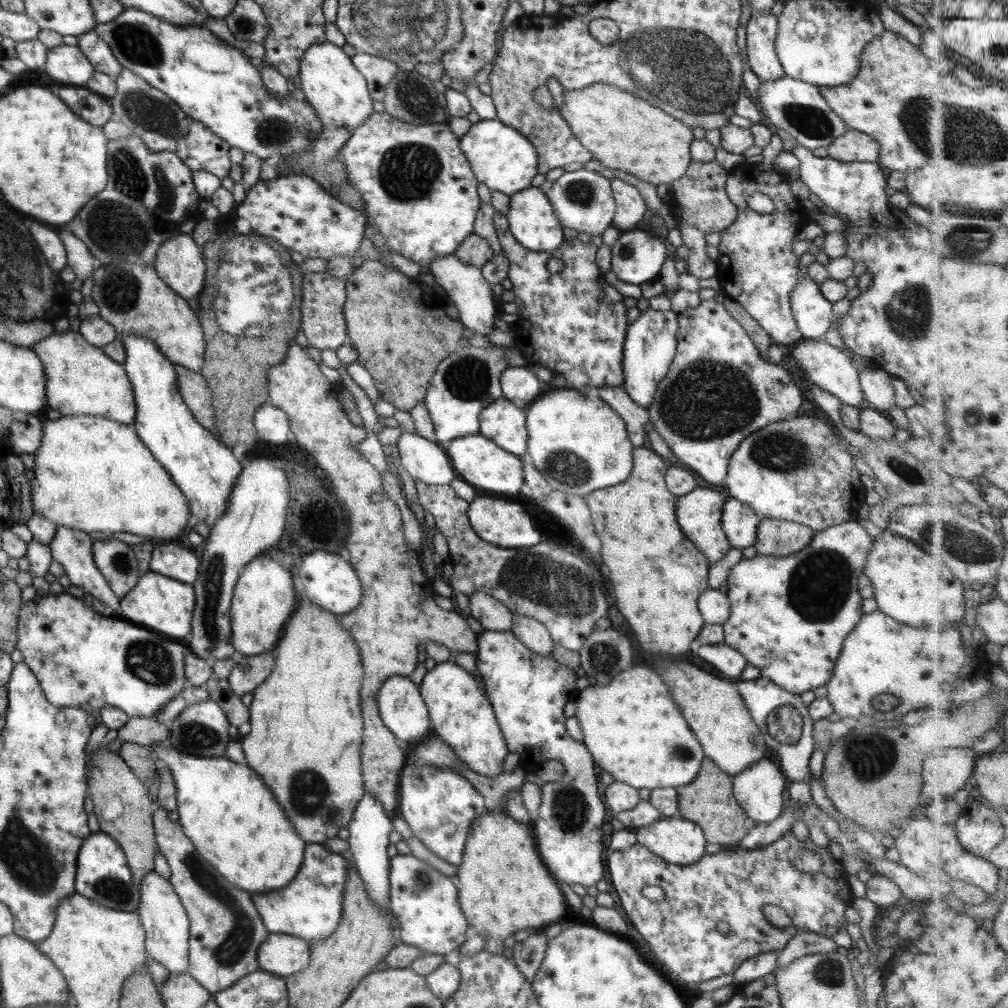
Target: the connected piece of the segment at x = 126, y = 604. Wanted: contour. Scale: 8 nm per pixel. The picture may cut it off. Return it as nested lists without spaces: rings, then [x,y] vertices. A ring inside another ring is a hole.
[[[148,571],[120,598],[117,616],[159,636],[165,634],[171,638],[183,638],[185,642],[190,634],[194,606],[195,597],[191,585]]]

